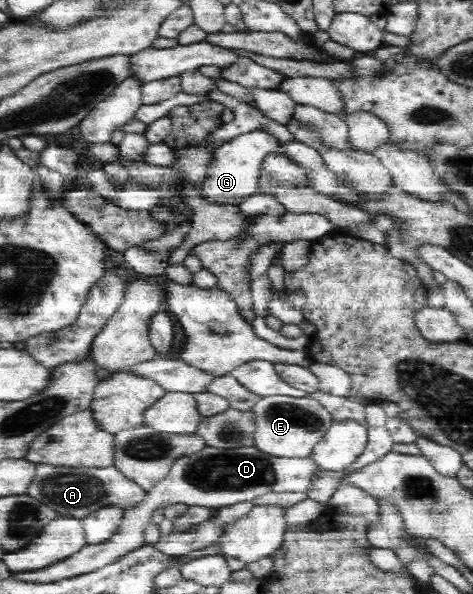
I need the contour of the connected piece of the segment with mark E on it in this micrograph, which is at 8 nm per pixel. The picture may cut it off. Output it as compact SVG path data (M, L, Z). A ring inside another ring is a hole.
M308 394L307 397L263 396L252 409L257 424L255 447L274 456L308 457L314 445L324 438L335 421L330 411L313 394Z

